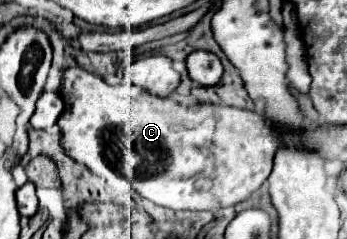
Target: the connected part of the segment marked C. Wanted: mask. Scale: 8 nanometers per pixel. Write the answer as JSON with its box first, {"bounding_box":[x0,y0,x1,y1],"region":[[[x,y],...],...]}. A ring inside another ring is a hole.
{"bounding_box":[58,69,292,211],"region":[[[84,69],[64,71],[64,85],[60,91],[62,95],[66,95],[66,111],[58,119],[58,127],[62,131],[60,145],[64,153],[76,163],[86,165],[92,173],[96,173],[96,159],[102,157],[102,161],[110,169],[120,169],[120,173],[130,181],[138,195],[174,211],[214,211],[242,203],[268,179],[276,149],[286,139],[292,139],[290,135],[268,127],[266,119],[260,113],[220,105],[186,107],[170,97],[152,95],[150,91],[144,91],[130,81],[108,85],[102,77],[92,75]]]}

